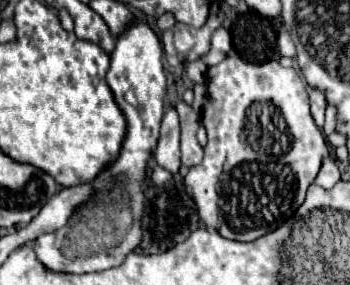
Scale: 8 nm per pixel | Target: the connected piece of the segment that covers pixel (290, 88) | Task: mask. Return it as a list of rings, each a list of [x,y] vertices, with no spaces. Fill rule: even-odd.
[[[231,50],[221,64],[207,70],[207,94],[209,98],[203,108],[203,124],[209,138],[205,146],[205,158],[201,164],[189,168],[189,174],[184,177],[185,190],[194,200],[197,212],[207,228],[217,230],[229,240],[251,242],[265,236],[267,232],[273,232],[291,216],[295,216],[297,208],[305,202],[309,184],[319,174],[323,158],[329,156],[329,144],[311,118],[307,84],[293,68],[283,68],[277,60],[251,64]],[[229,128],[233,128],[233,140],[225,160]]]

